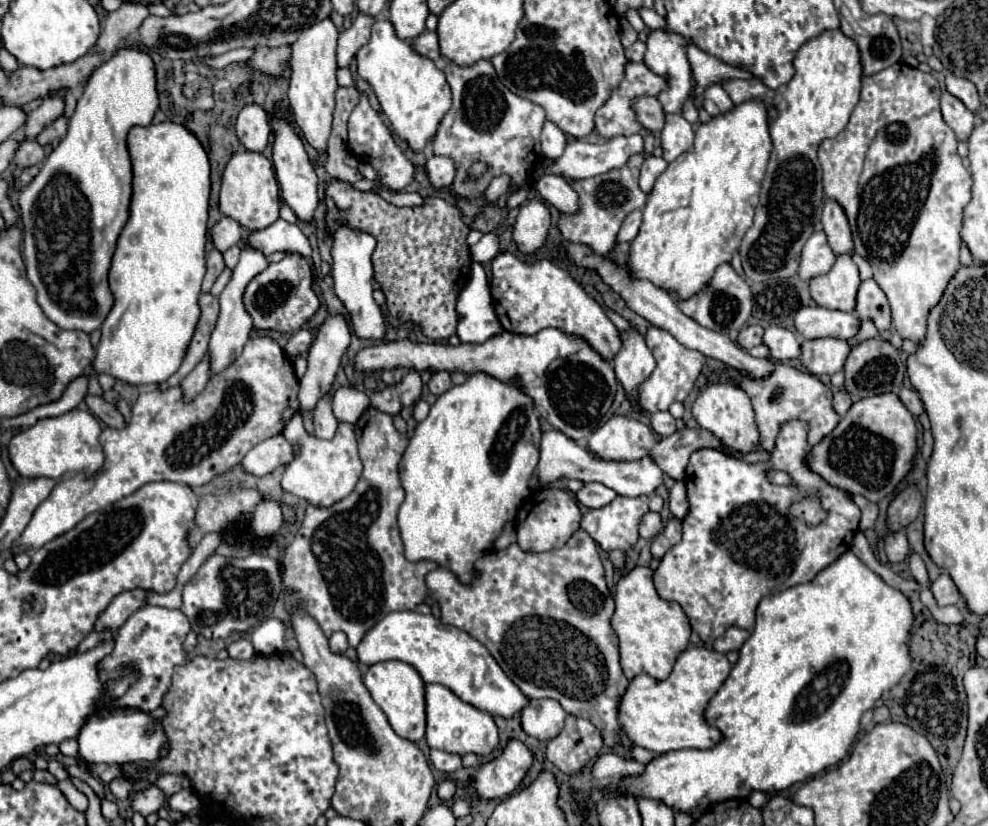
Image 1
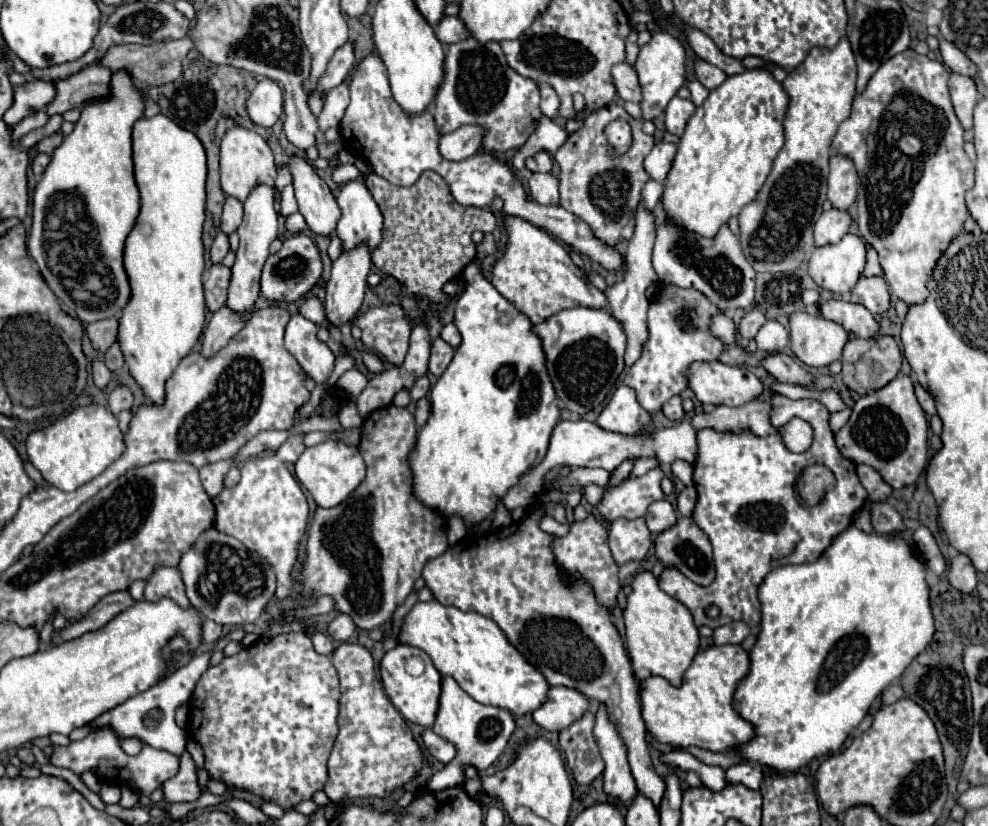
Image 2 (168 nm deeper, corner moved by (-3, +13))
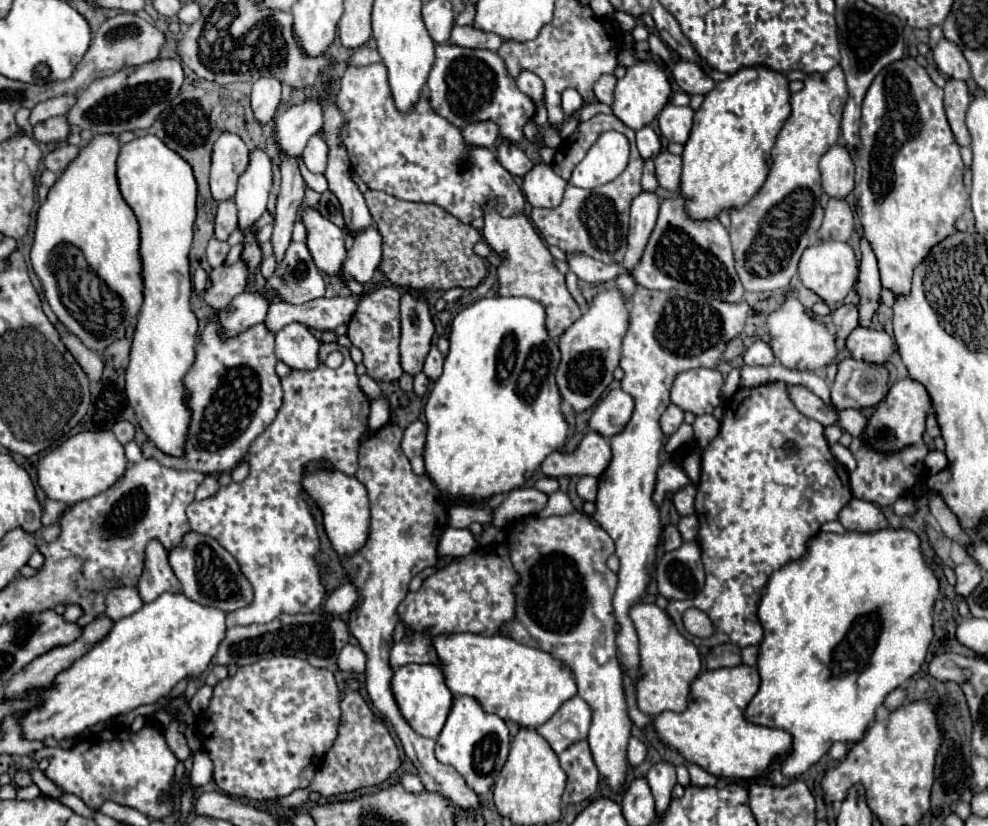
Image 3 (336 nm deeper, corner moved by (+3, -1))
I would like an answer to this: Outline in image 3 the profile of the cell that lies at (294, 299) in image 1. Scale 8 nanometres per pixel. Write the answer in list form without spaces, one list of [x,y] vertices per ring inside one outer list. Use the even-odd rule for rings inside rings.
[[[291,242],[281,266],[287,266],[283,274],[267,278],[265,290],[273,298],[285,298],[285,302],[305,304],[325,294],[325,282],[315,266],[305,242]]]

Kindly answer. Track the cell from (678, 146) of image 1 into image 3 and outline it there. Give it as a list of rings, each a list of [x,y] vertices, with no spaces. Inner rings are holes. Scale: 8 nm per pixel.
[[[669,102],[659,114],[659,130],[663,138],[669,142],[685,144],[693,124],[693,114],[695,112],[689,106],[675,106]]]

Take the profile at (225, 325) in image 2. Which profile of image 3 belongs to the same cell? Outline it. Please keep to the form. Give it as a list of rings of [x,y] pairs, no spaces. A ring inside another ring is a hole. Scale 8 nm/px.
[[[245,290],[237,298],[231,300],[231,304],[217,312],[217,324],[223,330],[231,330],[231,334],[241,334],[249,330],[255,324],[261,324],[267,316],[269,302],[263,294],[255,294],[251,290]]]

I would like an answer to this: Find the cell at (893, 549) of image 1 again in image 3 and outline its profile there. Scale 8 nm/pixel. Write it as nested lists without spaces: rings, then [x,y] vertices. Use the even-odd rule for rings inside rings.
[[[853,498],[839,512],[839,522],[845,526],[845,530],[861,530],[861,532],[889,528],[889,522],[883,516],[883,512],[875,504],[859,498]]]

